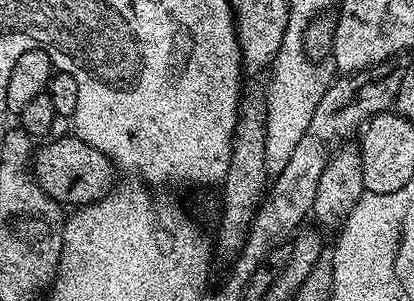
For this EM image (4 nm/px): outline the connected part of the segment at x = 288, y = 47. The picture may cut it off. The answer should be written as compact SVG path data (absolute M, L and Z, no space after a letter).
M297 26L286 28L286 40L278 50L278 56L272 64L274 76L270 79L270 96L264 99L264 122L266 124L266 165L271 172L277 173L284 169L288 157L292 157L292 149L296 149L296 141L304 137L304 129L308 129L308 121L312 121L312 113L316 113L316 105L320 105L320 97L324 97L328 86L328 78L317 67L315 60L311 58L304 46L303 32L298 32Z

